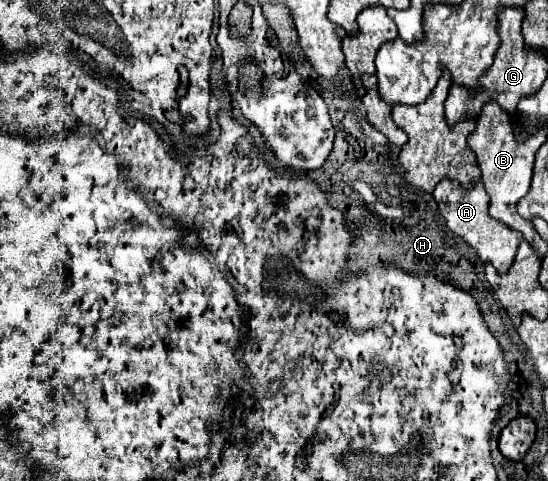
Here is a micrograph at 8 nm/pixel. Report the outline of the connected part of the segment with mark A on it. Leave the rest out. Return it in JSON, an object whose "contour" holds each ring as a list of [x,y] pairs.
{"contour":[[[441,180],[435,186],[433,196],[435,196],[435,202],[439,206],[441,216],[445,218],[447,228],[453,234],[457,234],[461,240],[465,240],[469,246],[473,246],[475,252],[479,254],[479,260],[491,262],[497,268],[499,274],[507,274],[507,270],[513,262],[513,256],[517,252],[517,246],[523,240],[523,236],[521,236],[521,232],[511,230],[509,226],[505,226],[505,224],[501,224],[501,222],[497,222],[489,216],[489,212],[487,212],[489,196],[485,194],[483,184],[477,182],[471,192],[465,192],[465,190],[461,190],[461,186],[457,182]]]}

